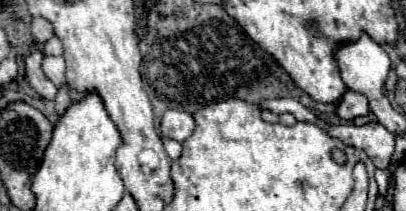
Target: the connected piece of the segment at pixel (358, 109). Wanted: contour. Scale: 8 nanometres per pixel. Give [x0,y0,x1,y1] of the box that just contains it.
[337,90,369,120]

